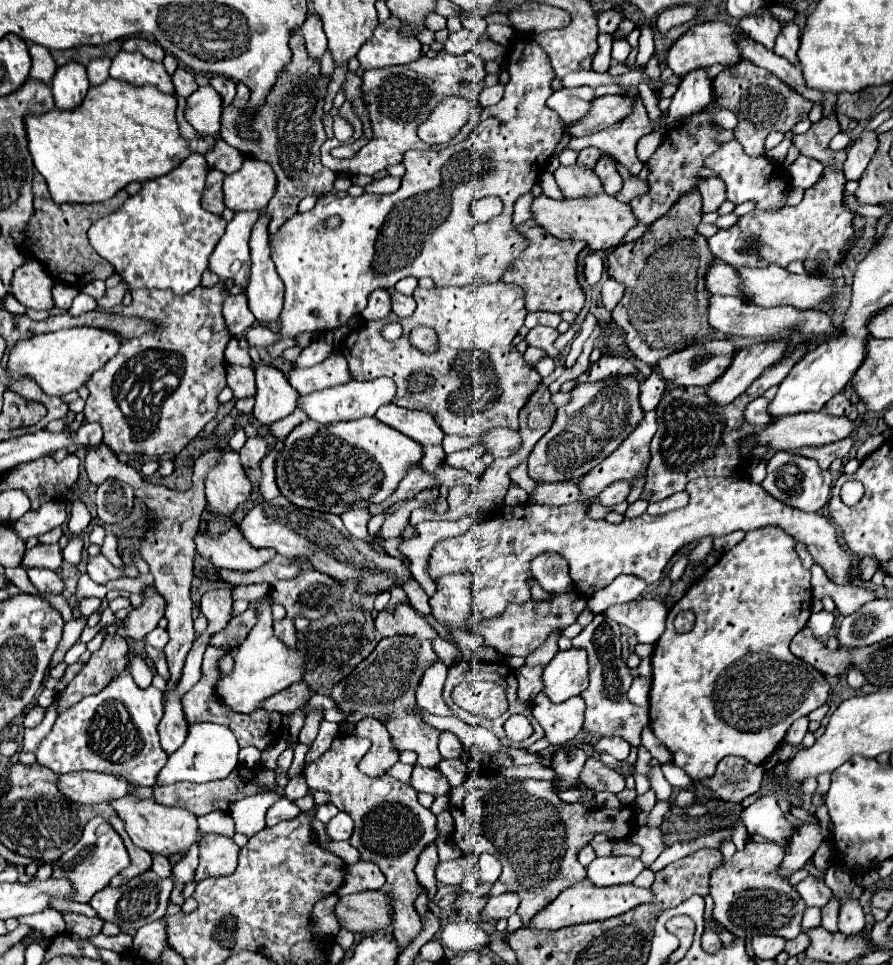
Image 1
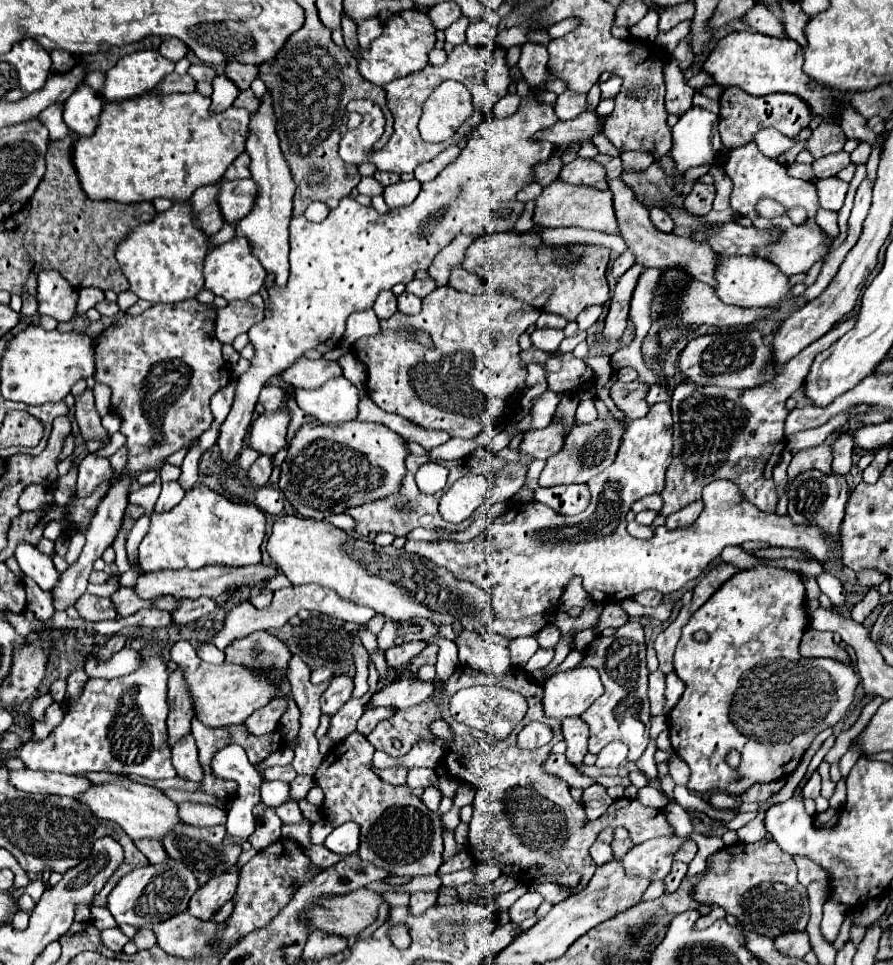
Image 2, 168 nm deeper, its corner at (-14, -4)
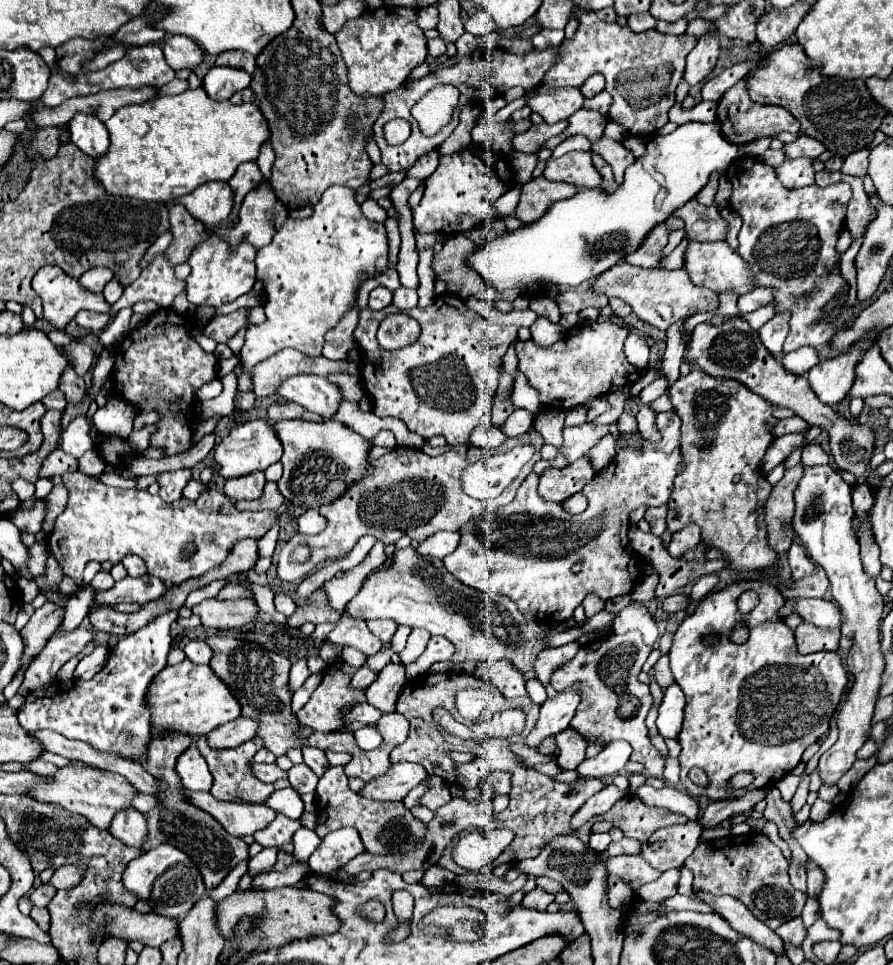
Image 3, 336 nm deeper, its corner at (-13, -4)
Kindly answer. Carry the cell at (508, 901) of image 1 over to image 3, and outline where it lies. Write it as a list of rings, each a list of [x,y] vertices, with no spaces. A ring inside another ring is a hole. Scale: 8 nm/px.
[[[536,886],[532,892],[528,892],[528,894],[524,896],[522,906],[524,906],[524,908],[534,908],[534,910],[546,910],[546,906],[548,906],[550,902],[554,902],[554,894],[550,894],[550,892],[546,892],[544,888],[538,888],[538,886]]]

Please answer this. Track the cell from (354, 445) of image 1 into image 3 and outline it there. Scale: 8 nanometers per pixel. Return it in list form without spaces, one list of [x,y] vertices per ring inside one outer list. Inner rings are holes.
[[[280,420],[270,424],[284,446],[284,476],[282,480],[278,480],[278,488],[282,496],[290,500],[294,506],[318,508],[322,504],[328,504],[330,500],[334,500],[334,496],[340,496],[346,490],[346,486],[358,480],[358,476],[362,476],[362,470],[370,464],[368,450],[372,442],[368,442],[352,428],[340,422]]]

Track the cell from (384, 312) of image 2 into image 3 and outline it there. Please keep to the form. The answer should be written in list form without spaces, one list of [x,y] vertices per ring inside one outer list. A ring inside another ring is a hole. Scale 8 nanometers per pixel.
[[[378,286],[370,292],[370,300],[368,300],[368,306],[372,310],[382,310],[386,308],[388,304],[392,302],[392,290],[388,290],[386,286]]]

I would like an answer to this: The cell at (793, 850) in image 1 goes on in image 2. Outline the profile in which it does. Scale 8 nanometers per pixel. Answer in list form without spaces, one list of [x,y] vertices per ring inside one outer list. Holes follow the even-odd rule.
[[[829,808],[825,812],[819,812],[815,816],[815,822],[817,822],[819,828],[831,828],[831,826],[835,826],[835,822],[837,822],[837,810]]]

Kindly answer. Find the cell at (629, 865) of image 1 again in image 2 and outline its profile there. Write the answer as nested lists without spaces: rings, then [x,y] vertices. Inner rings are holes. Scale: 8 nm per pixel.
[[[659,836],[655,840],[647,840],[639,846],[633,846],[621,860],[627,876],[643,876],[649,880],[661,880],[669,874],[673,864],[673,854],[679,844],[683,844],[683,836]]]

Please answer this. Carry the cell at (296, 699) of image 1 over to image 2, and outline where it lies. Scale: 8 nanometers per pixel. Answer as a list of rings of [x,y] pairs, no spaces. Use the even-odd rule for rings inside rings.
[[[279,696],[277,700],[271,700],[271,704],[267,704],[265,708],[259,708],[259,712],[253,712],[245,722],[247,730],[259,736],[273,732],[287,710],[287,700],[287,696]]]

